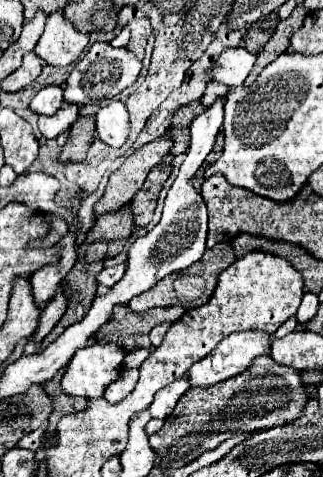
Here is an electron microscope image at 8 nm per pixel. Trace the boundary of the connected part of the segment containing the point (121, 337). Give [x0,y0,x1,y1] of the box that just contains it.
[93,306,185,352]

